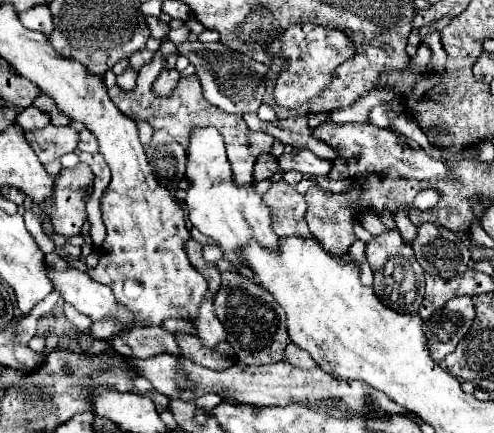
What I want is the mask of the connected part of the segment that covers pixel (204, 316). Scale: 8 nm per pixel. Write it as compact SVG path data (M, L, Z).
M208 295L206 301L202 301L202 309L200 309L198 317L194 319L194 325L198 329L198 339L208 349L214 349L222 341L226 341L226 331L224 331L222 323L218 321L218 317L214 313L214 305L212 305L212 297L210 295Z

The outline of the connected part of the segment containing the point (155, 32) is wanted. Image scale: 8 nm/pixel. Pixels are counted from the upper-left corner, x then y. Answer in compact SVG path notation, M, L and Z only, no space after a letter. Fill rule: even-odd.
M146 15L146 23L148 23L148 29L152 31L152 37L156 37L156 39L164 39L170 31L168 23L162 23L158 17L148 17Z

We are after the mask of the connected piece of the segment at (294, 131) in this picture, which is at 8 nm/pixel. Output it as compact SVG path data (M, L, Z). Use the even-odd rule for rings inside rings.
M246 113L242 115L242 119L252 131L266 131L286 145L292 145L296 149L308 149L322 159L336 159L334 149L330 149L328 145L322 145L322 141L314 141L307 116L290 117L284 121L262 121L258 119L256 113Z

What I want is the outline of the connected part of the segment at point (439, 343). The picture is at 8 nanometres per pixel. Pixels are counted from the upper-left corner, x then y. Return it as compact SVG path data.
M454 297L434 317L424 321L426 347L434 361L444 361L448 353L456 349L456 343L468 333L474 321L472 297Z

